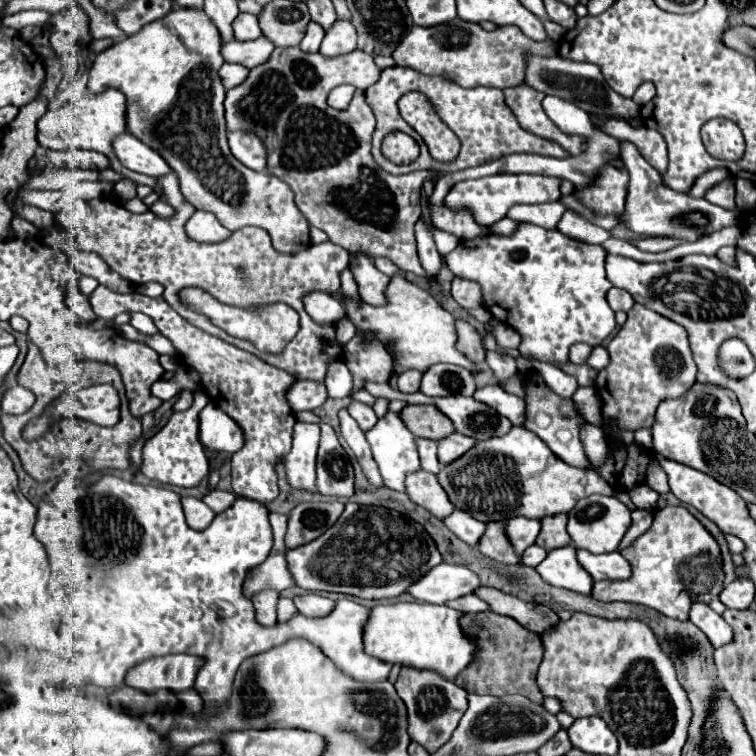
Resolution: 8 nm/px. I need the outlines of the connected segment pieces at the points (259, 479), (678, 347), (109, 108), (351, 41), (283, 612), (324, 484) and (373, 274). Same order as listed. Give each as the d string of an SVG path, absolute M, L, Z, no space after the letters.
M97 286L89 302L93 306L95 316L101 320L111 321L118 312L143 312L153 318L159 332L165 338L169 338L173 346L179 350L181 362L185 362L189 368L195 368L201 374L201 386L207 392L207 396L215 402L215 406L219 406L227 416L231 416L243 430L245 444L239 452L231 456L233 490L239 496L255 502L271 502L273 498L277 498L279 490L275 464L281 464L283 458L289 454L291 432L293 424L297 422L285 400L287 384L295 382L295 378L289 372L283 372L259 360L255 354L239 350L223 342L221 338L211 336L201 328L193 326L189 320L179 316L161 296L149 298L137 292L117 294L109 288Z
M635 304L629 312L627 322L623 328L615 334L615 338L607 344L611 362L607 368L603 368L595 380L595 388L603 400L603 418L613 418L621 428L627 430L637 430L637 428L649 428L653 424L653 414L659 406L661 400L665 398L675 398L681 396L695 384L695 362L691 358L689 342L687 342L687 332L683 326L669 322L667 318L659 316L657 312L649 310L643 304Z
M105 88L101 94L85 92L75 102L67 102L65 106L61 106L57 110L47 110L37 122L37 140L39 140L39 146L51 148L51 150L67 150L67 148L97 150L97 152L101 152L109 158L111 168L114 171L123 174L136 183L150 186L154 192L157 191L157 180L155 178L125 168L111 152L111 140L117 134L123 134L125 130L127 130L125 94L115 90L115 88Z
M337 20L333 26L325 32L325 38L321 42L319 52L323 56L339 56L345 52L355 50L357 46L357 30L347 20Z
M279 598L279 602L277 602L277 618L291 618L293 614L297 614L297 608L293 606L293 602L289 598Z
M321 424L321 442L317 452L317 490L321 494L339 498L349 498L353 494L351 462L329 424Z
M351 254L351 270L355 282L359 284L361 300L371 306L385 306L387 304L385 290L389 284L389 276L381 274L373 266L373 260L365 254Z

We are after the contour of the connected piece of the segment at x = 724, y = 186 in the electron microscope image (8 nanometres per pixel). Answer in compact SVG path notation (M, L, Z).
M729 176L725 182L717 184L709 194L707 194L707 200L711 204L717 206L723 206L723 208L733 210L736 208L735 204L735 178Z

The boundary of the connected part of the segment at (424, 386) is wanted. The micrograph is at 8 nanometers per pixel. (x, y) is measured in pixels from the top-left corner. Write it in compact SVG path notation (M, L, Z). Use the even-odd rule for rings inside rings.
M435 364L423 374L419 390L425 396L449 396L449 394L473 396L475 380L473 374L461 366Z

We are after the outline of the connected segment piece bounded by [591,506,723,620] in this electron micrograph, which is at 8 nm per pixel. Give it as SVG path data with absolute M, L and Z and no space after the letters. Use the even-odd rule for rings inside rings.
M685 506L655 510L653 526L621 552L631 564L631 578L593 584L591 596L599 602L635 602L669 618L687 620L691 604L707 604L723 590L721 554L715 538Z

